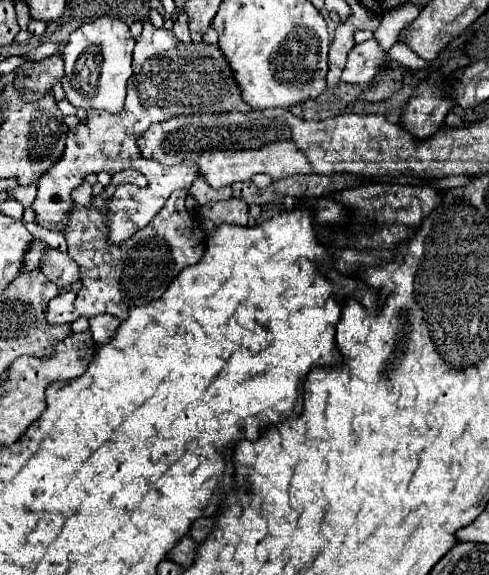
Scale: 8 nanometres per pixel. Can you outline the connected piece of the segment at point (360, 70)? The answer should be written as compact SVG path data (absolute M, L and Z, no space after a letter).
M375 39L355 45L347 55L347 63L341 73L341 79L351 85L373 81L373 77L379 73L379 65L383 63L383 57L385 51L379 47Z

